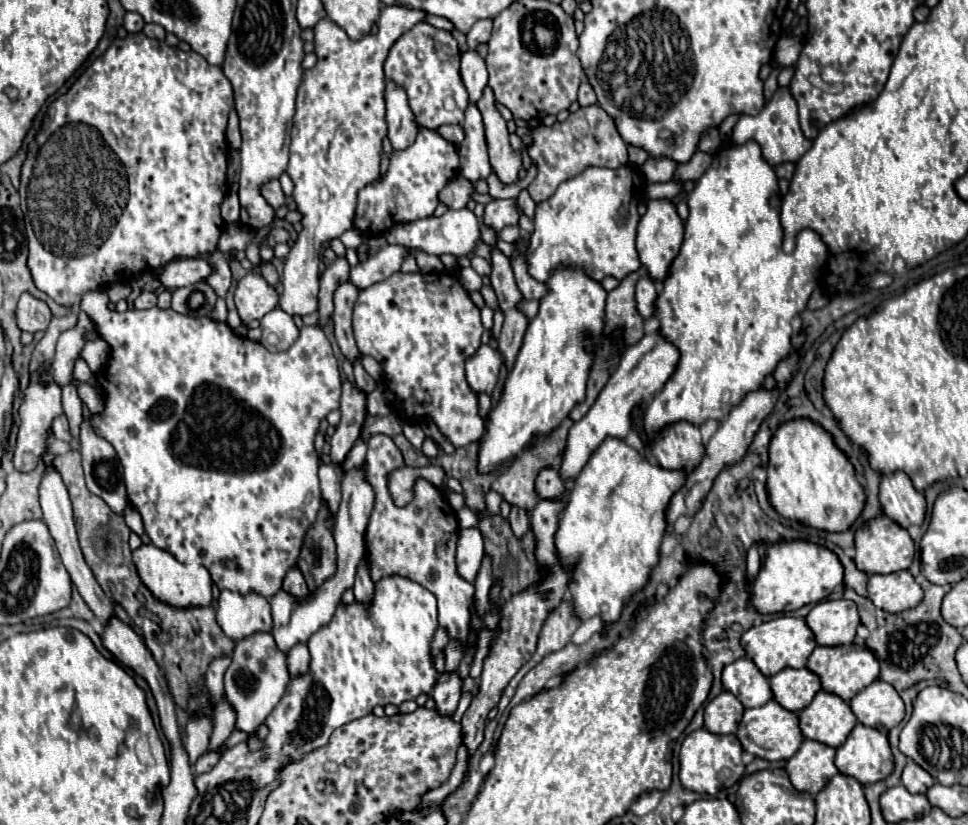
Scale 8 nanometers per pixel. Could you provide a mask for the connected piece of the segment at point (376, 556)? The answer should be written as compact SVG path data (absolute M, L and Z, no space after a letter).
M373 434L367 442L365 472L375 490L375 506L365 530L365 560L369 564L369 574L373 582L385 576L403 576L423 588L427 588L437 598L439 626L445 628L451 640L467 646L469 638L469 604L475 594L475 586L457 574L455 548L459 538L459 522L455 510L445 500L443 492L431 482L417 478L413 484L413 500L399 508L393 504L389 492L389 474L405 466L401 450L395 446L391 436Z

